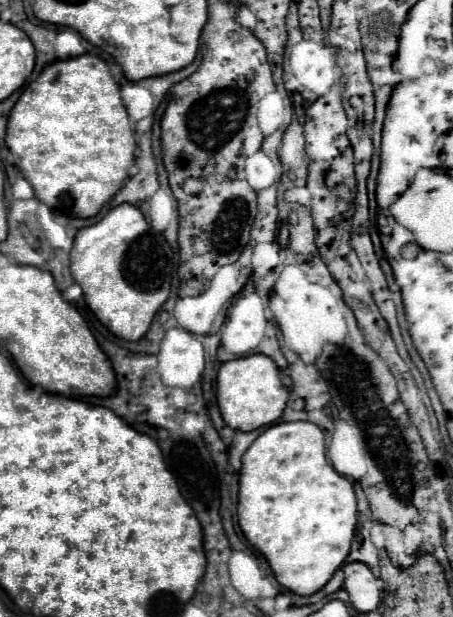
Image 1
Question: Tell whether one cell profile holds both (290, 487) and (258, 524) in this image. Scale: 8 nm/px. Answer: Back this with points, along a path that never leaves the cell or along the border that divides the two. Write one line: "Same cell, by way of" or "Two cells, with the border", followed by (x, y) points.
Same cell, by way of (257, 495), (256, 519)

